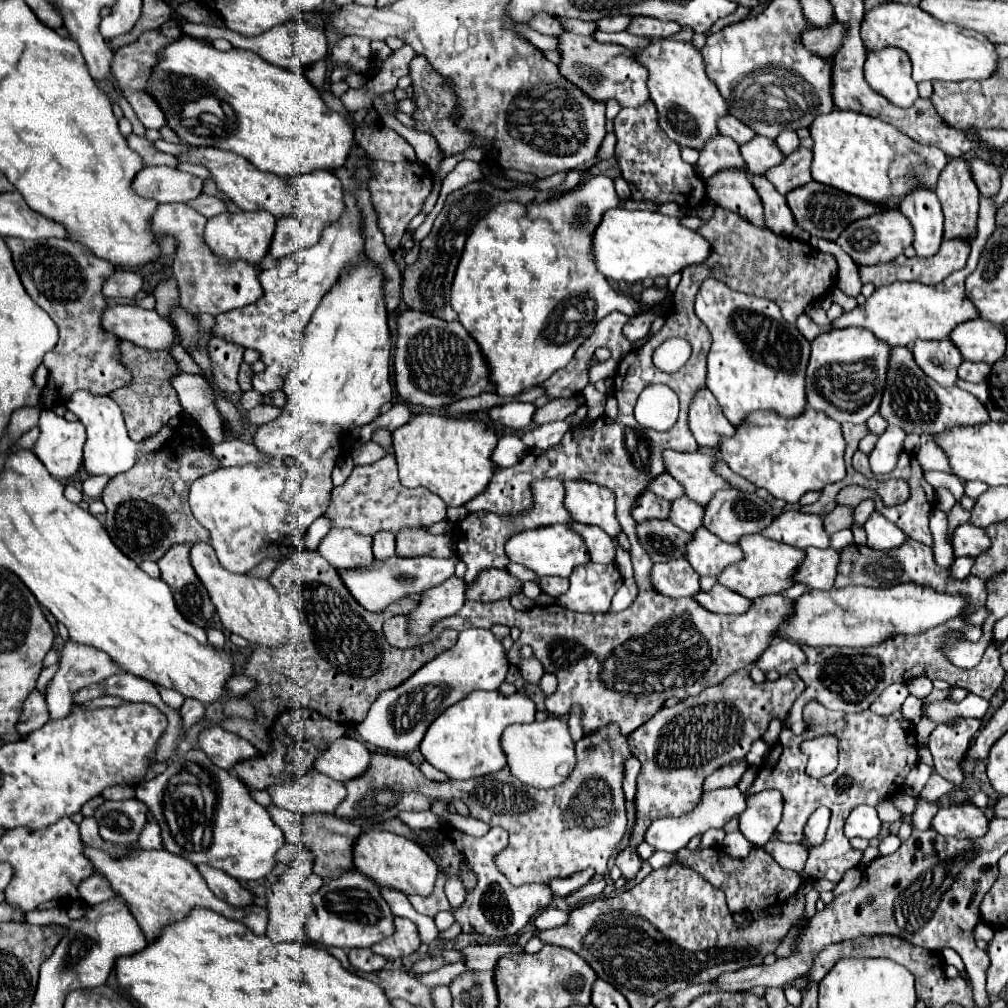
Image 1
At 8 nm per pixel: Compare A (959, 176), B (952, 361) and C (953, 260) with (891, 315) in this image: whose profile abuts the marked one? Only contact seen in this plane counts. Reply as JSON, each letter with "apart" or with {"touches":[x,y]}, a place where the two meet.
{"A":{"touches":[977,218]},"B":{"touches":[928,341]},"C":{"touches":[931,284]}}

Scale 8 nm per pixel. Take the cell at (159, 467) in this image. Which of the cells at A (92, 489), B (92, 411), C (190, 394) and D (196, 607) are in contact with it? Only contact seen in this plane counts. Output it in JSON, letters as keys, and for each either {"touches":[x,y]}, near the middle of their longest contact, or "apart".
{"A":{"touches":[104,488]},"B":{"touches":[148,451]},"C":{"touches":[199,428]},"D":{"touches":[173,546]}}

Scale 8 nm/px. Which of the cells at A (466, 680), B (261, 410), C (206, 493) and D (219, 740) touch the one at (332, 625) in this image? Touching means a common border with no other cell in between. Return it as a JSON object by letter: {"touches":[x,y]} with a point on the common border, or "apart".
{"A":{"touches":[409,676]},"B":"apart","C":{"touches":[291,553]},"D":{"touches":[242,737]}}

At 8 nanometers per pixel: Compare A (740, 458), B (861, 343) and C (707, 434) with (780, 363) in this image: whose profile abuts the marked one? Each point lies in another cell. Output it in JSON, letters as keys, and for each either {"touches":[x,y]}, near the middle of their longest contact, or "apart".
{"A":{"touches":[781,414]},"B":{"touches":[804,374]},"C":{"touches":[720,406]}}

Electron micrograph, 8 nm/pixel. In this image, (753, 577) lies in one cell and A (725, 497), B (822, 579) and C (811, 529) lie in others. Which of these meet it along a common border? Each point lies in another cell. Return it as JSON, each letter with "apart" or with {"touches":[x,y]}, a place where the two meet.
{"A":{"touches":[748,534]},"B":{"touches":[798,567]},"C":{"touches":[781,542]}}

